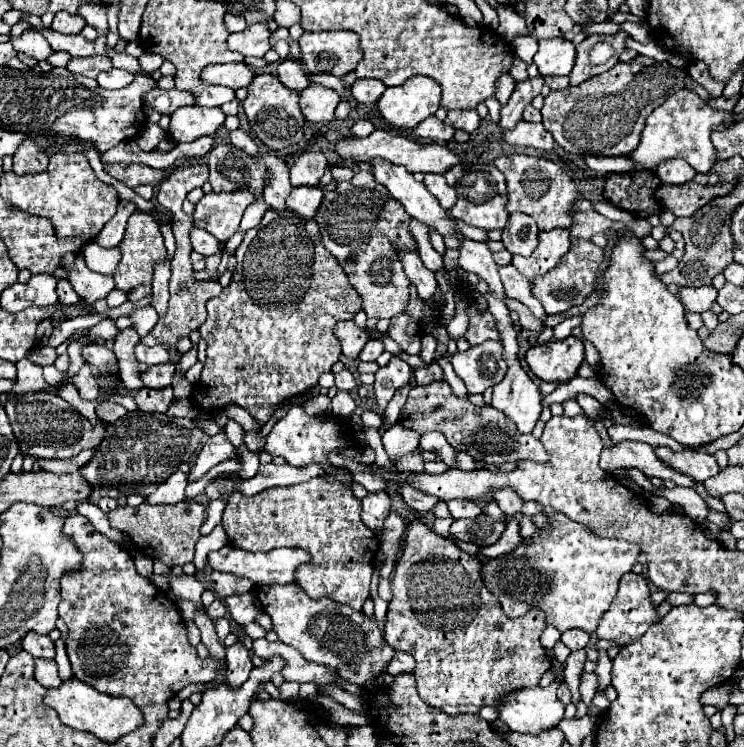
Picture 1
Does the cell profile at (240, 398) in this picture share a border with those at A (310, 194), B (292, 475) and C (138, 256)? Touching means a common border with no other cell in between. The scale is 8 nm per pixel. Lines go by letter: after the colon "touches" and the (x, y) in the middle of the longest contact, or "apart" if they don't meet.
A: touches (297, 215)
B: apart
C: apart

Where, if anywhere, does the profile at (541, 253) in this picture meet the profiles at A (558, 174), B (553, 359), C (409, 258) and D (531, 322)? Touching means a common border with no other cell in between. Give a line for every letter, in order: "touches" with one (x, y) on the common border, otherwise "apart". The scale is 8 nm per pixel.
A: touches (555, 228)
B: apart
C: apart
D: apart

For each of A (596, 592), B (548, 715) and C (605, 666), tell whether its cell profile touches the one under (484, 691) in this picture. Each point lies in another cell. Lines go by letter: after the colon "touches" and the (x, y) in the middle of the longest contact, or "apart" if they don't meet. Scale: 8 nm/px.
A: touches (499, 602)
B: touches (514, 691)
C: apart

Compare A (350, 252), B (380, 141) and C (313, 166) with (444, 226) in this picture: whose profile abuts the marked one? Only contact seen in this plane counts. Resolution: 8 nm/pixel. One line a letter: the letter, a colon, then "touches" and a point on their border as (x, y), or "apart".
A: touches (390, 195)
B: touches (392, 163)
C: apart

